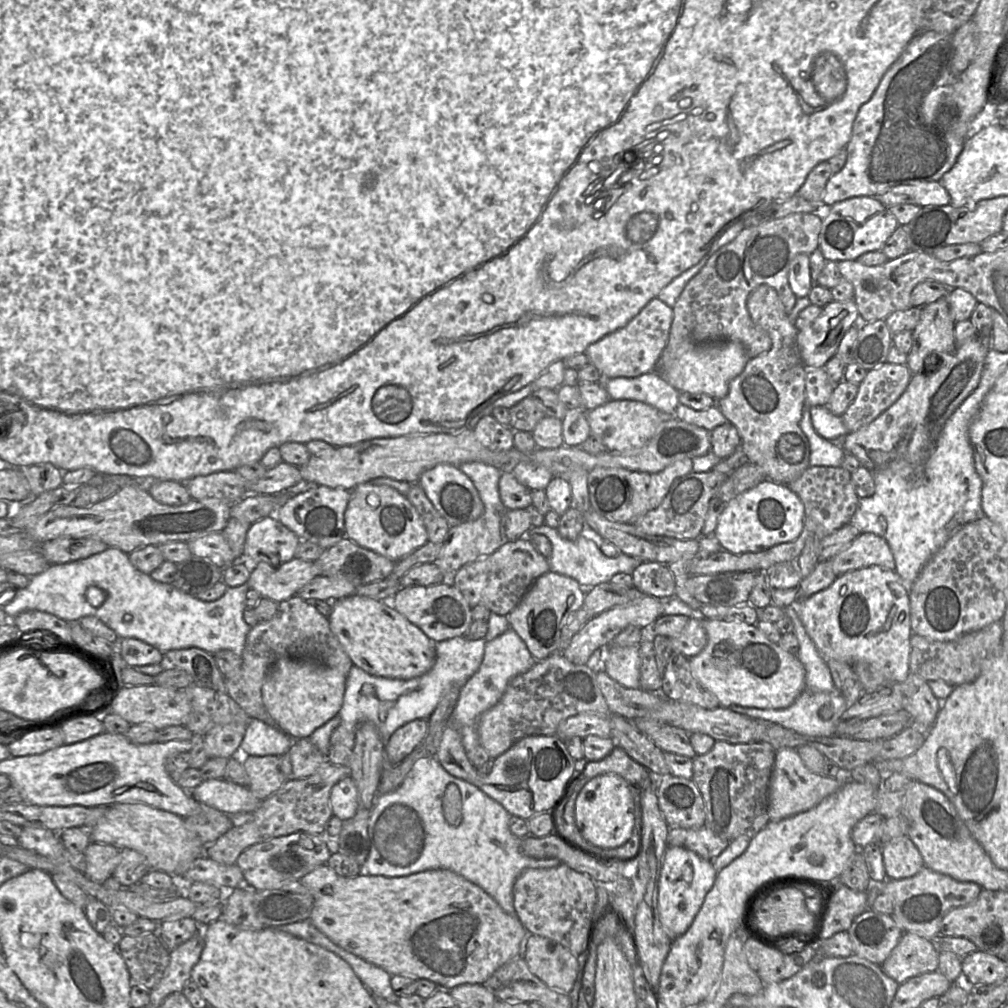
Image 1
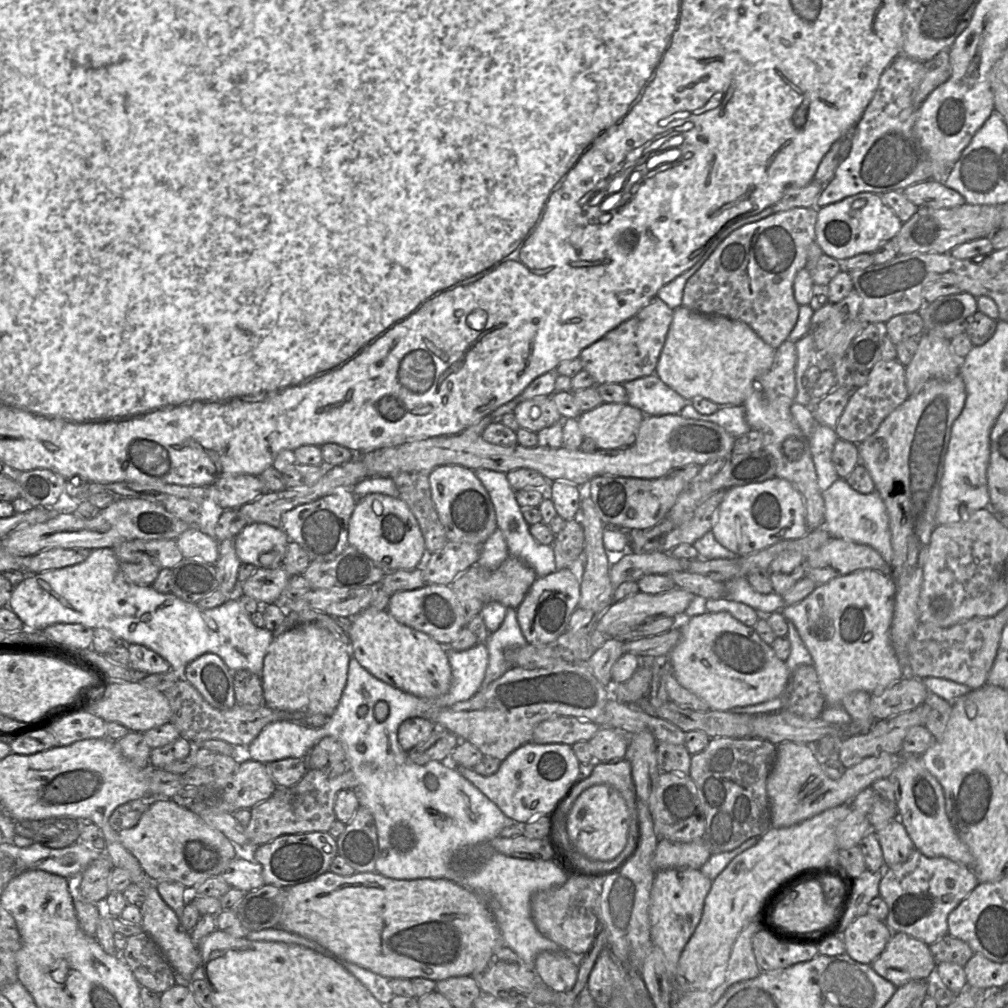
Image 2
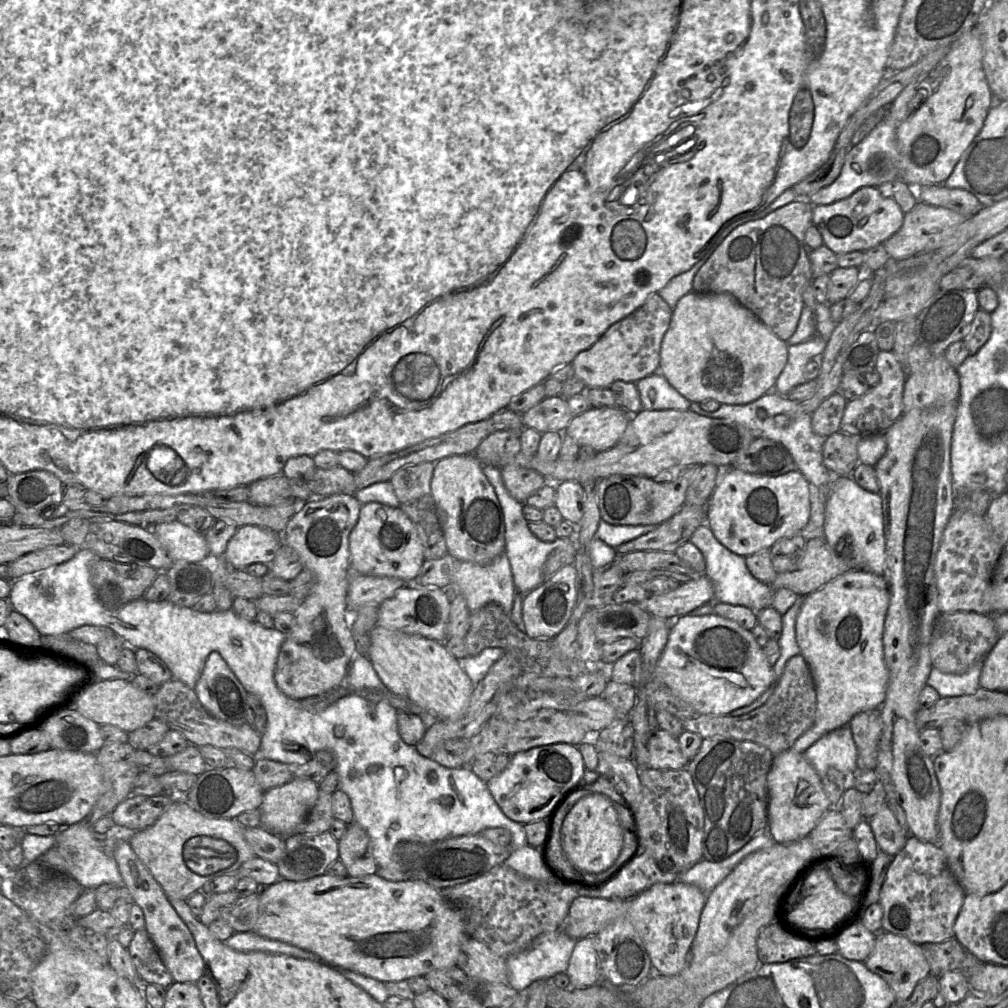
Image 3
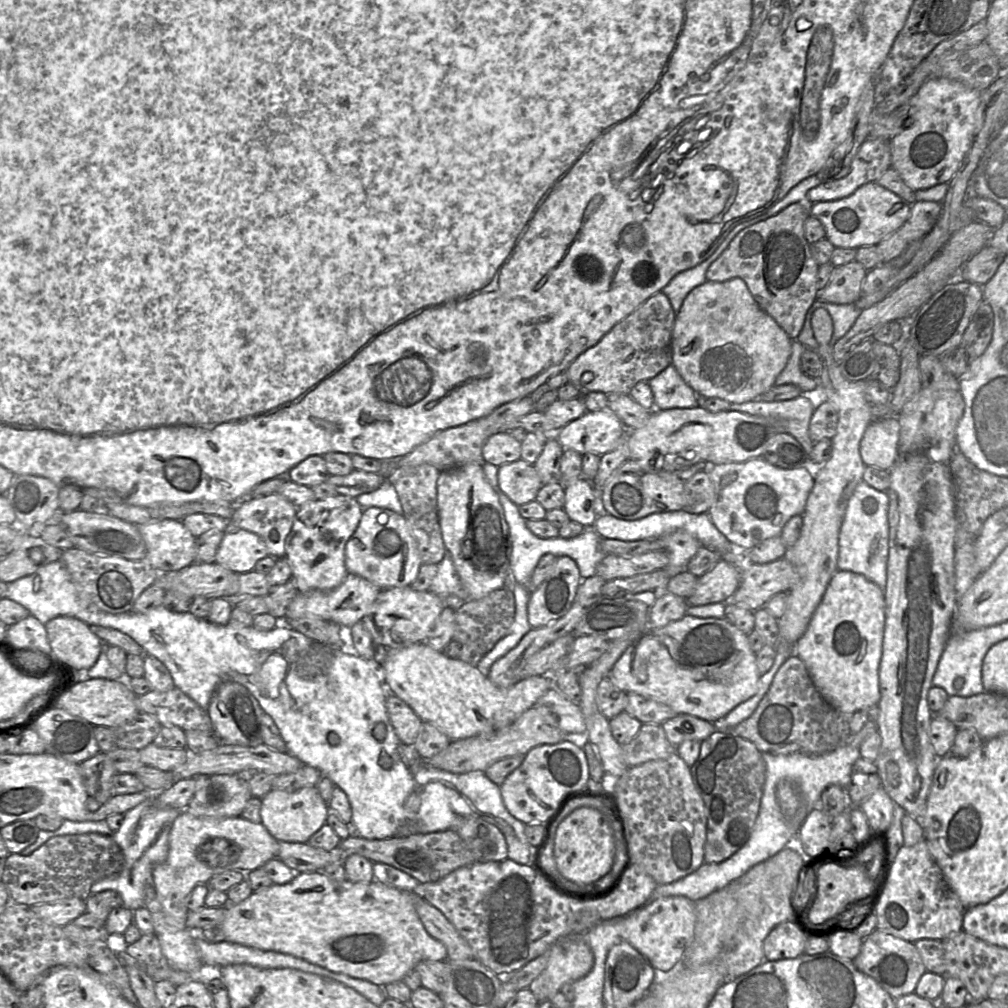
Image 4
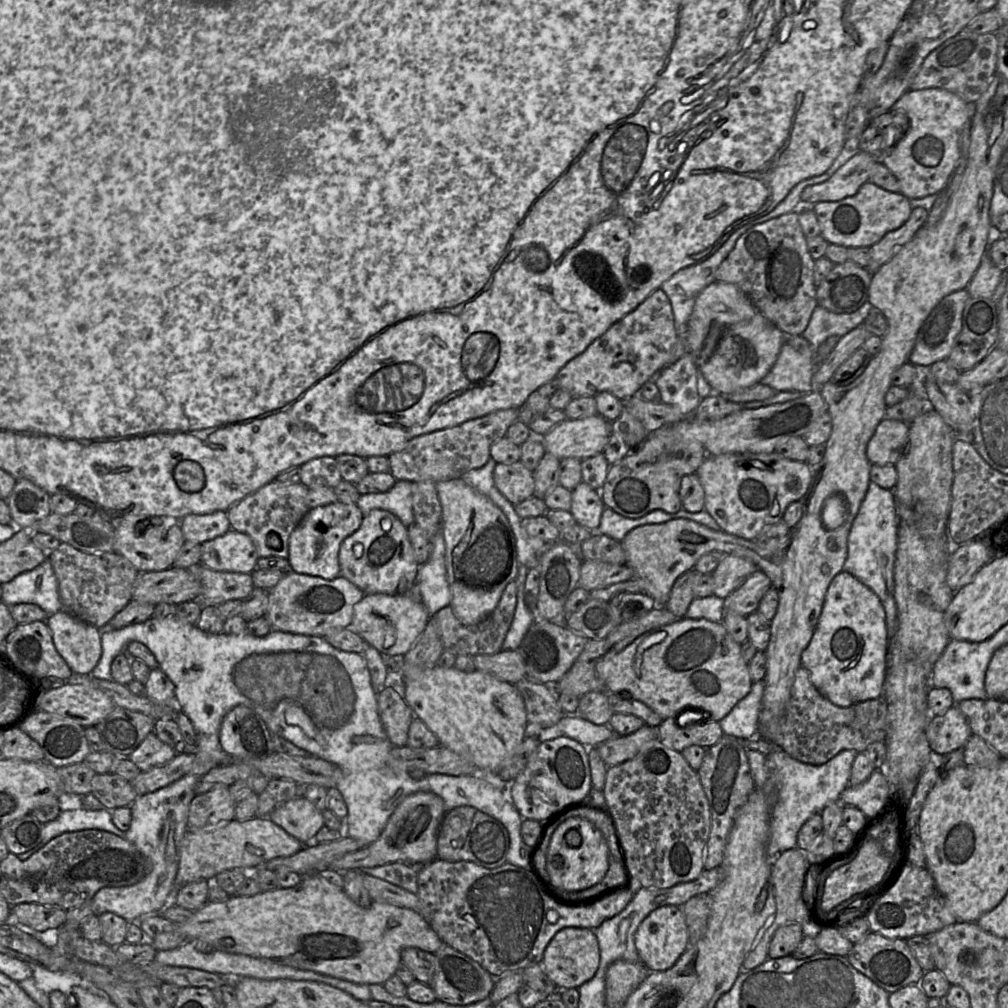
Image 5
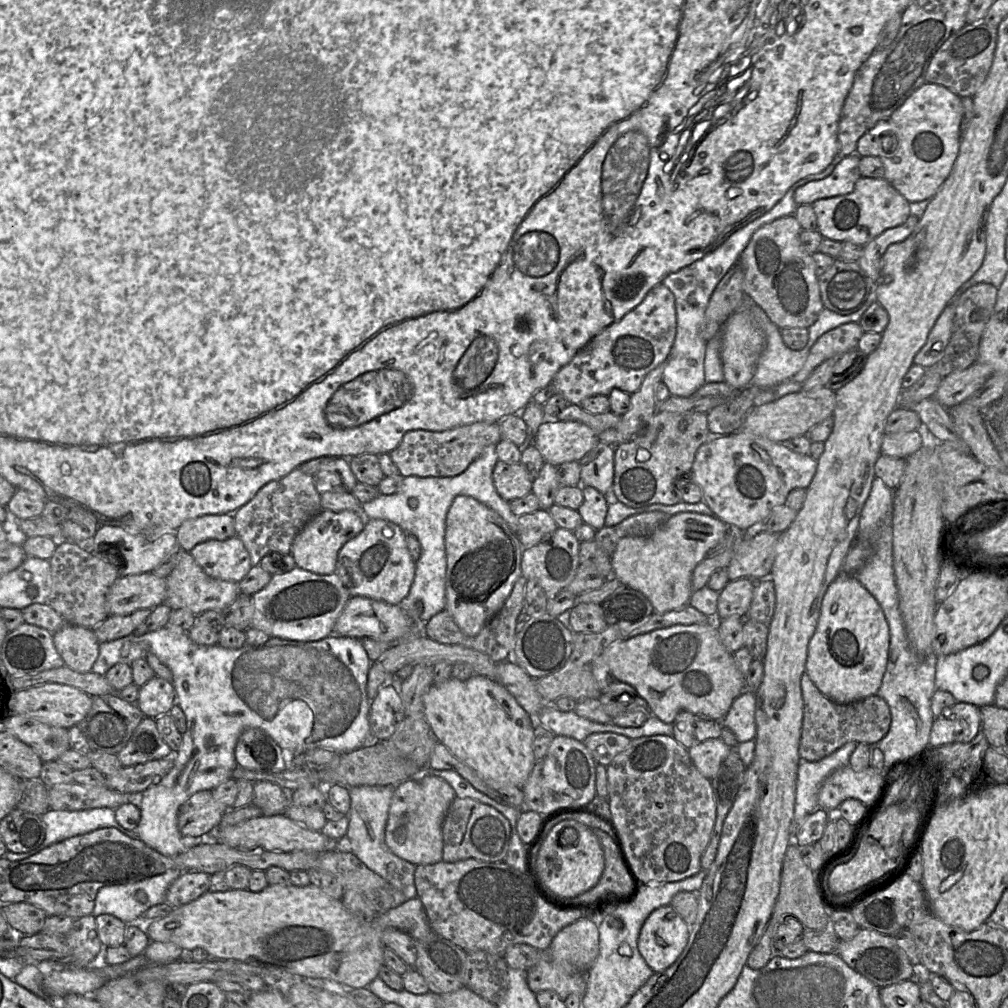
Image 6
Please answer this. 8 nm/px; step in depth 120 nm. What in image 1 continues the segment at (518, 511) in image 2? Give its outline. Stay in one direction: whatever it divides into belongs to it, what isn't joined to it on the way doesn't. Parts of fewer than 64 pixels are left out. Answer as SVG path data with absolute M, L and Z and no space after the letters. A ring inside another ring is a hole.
M466 462L459 466L474 483L485 508L506 511L499 495L499 479L502 469L483 462Z

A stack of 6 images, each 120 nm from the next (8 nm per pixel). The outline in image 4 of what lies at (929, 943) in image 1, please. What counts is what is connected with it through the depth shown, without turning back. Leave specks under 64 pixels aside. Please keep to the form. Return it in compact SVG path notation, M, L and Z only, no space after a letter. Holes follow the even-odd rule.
M879 929L863 940L853 963L858 970L874 978L894 999L915 992L920 978L927 971L914 943Z

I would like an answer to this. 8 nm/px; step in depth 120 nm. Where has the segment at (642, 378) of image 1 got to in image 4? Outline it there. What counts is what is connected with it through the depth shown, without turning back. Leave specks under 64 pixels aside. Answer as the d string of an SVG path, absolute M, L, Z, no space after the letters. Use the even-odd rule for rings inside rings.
M672 364L650 379L648 384L653 393L654 410L688 409L698 406L696 393Z

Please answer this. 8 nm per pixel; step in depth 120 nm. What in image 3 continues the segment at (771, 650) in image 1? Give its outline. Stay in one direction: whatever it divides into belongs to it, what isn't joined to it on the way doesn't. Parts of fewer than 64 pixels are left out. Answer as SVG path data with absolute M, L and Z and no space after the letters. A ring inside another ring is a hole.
M716 613L706 615L682 615L675 619L670 629L667 644L655 665L654 677L655 680L659 680L666 685L674 695L689 703L700 715L729 715L731 711L751 704L775 681L773 667L768 663L763 647L757 643L752 631Z

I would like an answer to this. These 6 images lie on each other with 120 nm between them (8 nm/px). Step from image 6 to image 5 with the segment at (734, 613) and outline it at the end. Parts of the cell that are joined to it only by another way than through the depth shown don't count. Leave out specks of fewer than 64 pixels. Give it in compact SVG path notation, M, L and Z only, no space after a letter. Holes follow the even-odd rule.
M761 569L749 575L725 599L725 611L747 616L755 612L764 594L772 587L768 575Z

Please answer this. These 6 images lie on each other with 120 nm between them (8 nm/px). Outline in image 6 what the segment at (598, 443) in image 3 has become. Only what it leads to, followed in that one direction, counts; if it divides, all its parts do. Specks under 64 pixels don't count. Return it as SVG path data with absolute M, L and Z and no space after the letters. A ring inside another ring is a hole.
M546 418L532 442L545 462L554 466L581 460L599 442L592 428L576 421Z

